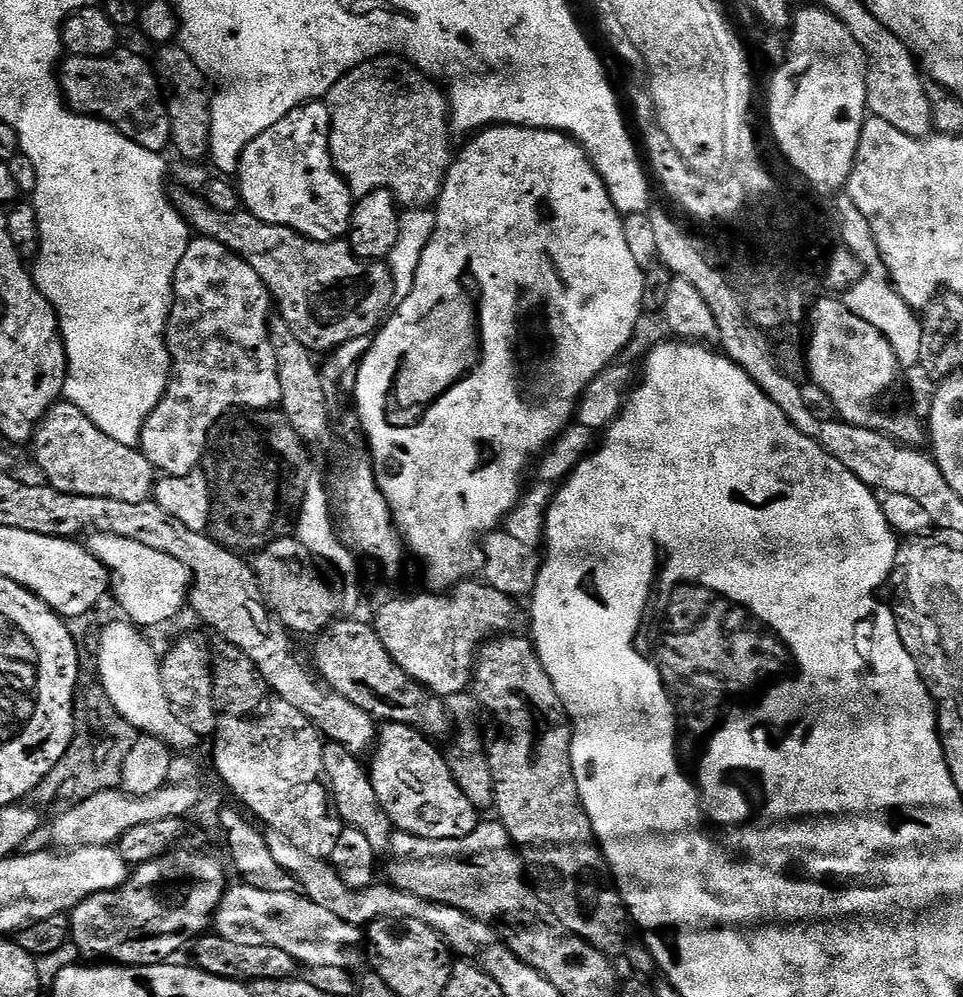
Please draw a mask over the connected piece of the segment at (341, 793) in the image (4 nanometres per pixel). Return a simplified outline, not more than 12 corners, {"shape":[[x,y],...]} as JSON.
{"shape":[[340,744],[322,754],[335,815],[388,852],[394,829],[369,769]]}

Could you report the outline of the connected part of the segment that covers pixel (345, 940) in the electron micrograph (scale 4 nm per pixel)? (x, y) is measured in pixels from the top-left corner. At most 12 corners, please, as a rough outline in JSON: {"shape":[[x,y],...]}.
{"shape":[[225,891],[215,935],[356,970],[359,927],[305,895]]}

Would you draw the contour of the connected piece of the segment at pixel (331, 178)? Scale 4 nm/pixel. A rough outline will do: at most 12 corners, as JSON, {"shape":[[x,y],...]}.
{"shape":[[286,114],[240,155],[262,222],[343,240],[354,197],[329,117]]}

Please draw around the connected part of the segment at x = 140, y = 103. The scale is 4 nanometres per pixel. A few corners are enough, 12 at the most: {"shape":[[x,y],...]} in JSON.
{"shape":[[132,52],[68,56],[72,111],[141,149],[169,131],[153,65]]}

